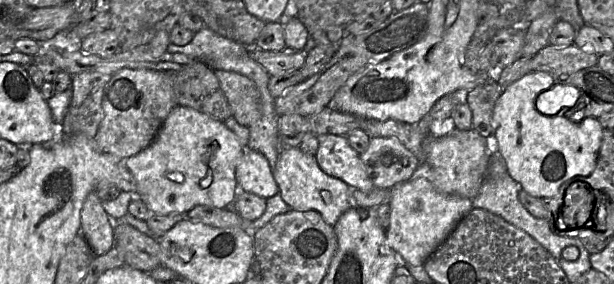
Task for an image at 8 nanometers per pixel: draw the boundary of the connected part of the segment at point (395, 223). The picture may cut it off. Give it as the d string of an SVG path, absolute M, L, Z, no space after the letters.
M425 177L412 178L392 188L388 205L390 222L385 242L406 266L423 266L459 221L473 209L471 199L443 193Z

